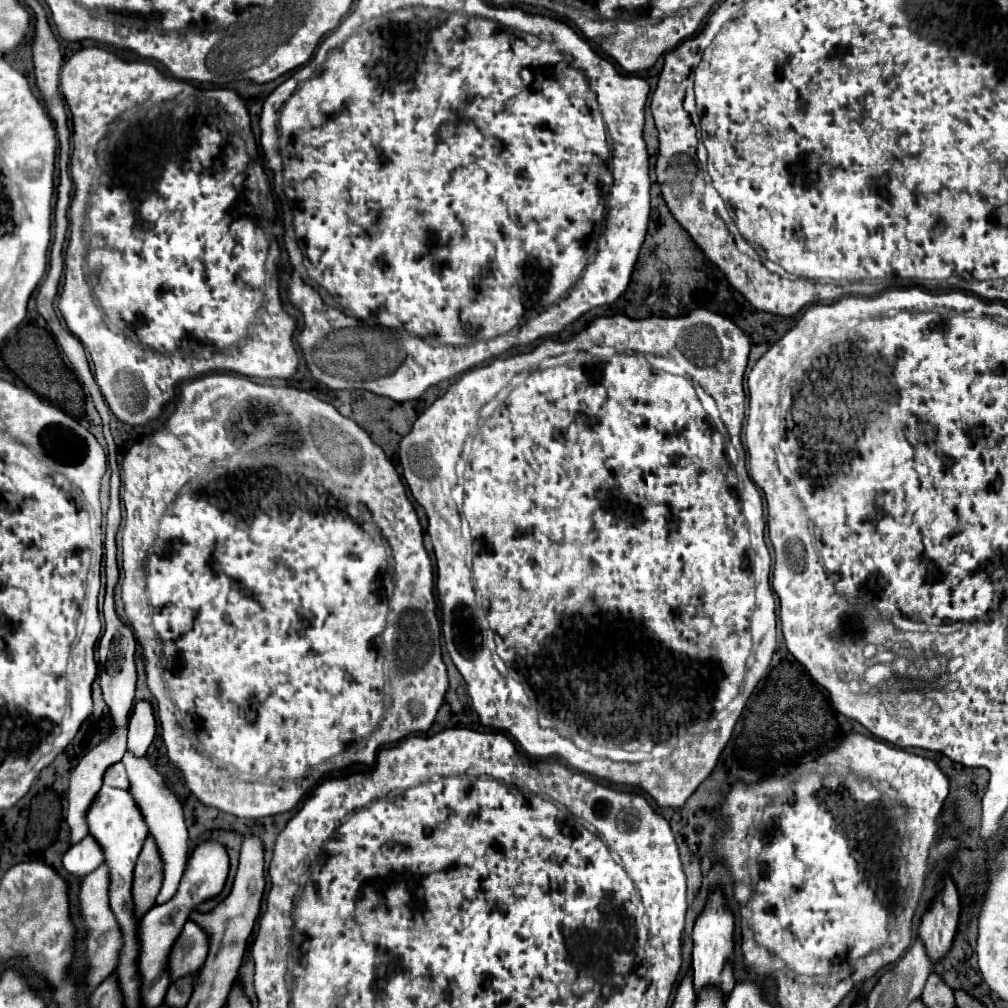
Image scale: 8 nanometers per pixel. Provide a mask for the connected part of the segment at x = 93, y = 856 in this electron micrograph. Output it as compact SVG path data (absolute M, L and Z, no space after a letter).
M87 836L83 842L71 846L63 854L65 872L75 876L77 880L83 880L87 874L91 874L101 864L103 864L103 854L99 854L99 846L95 846L95 840L91 836Z

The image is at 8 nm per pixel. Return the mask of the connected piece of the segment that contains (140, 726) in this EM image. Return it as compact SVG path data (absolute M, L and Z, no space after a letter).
M137 702L129 722L129 752L145 756L155 738L155 716L149 702Z

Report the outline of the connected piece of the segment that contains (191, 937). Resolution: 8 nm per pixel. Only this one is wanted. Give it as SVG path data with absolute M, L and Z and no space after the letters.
M185 922L181 934L177 936L171 954L169 954L169 976L171 982L175 982L181 976L187 974L195 974L205 958L207 958L207 934L203 934L203 930L199 930L199 926L195 926L195 922Z

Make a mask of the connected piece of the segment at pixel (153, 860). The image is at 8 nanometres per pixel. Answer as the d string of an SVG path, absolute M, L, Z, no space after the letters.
M149 836L139 854L135 876L133 876L133 906L135 906L137 920L141 920L155 906L155 898L159 894L159 886L163 880L161 868L163 864L159 862L157 846Z

